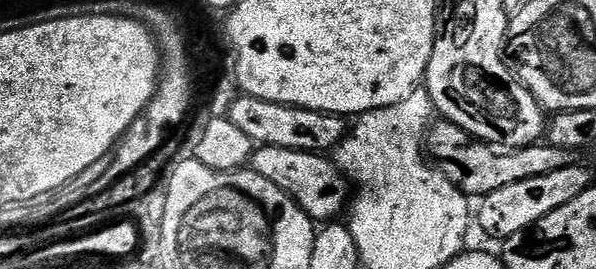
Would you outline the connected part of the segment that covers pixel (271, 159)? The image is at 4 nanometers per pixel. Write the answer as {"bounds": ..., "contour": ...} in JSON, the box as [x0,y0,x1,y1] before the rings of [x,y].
{"bounds":[251,145,351,220],"contour":[[[258,145],[253,151],[251,169],[287,192],[314,220],[336,219],[333,217],[346,209],[351,198],[350,179],[341,173],[332,157],[321,152]]]}

